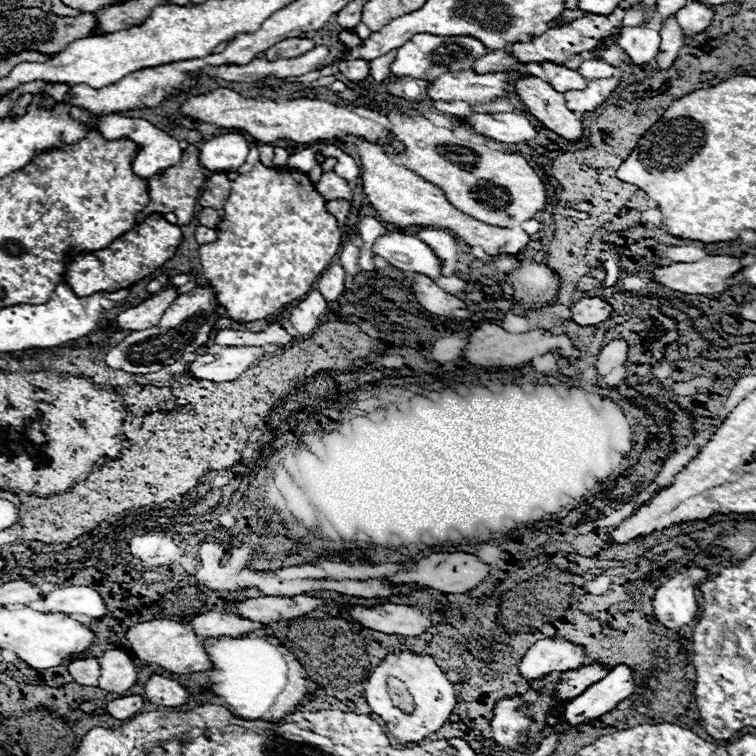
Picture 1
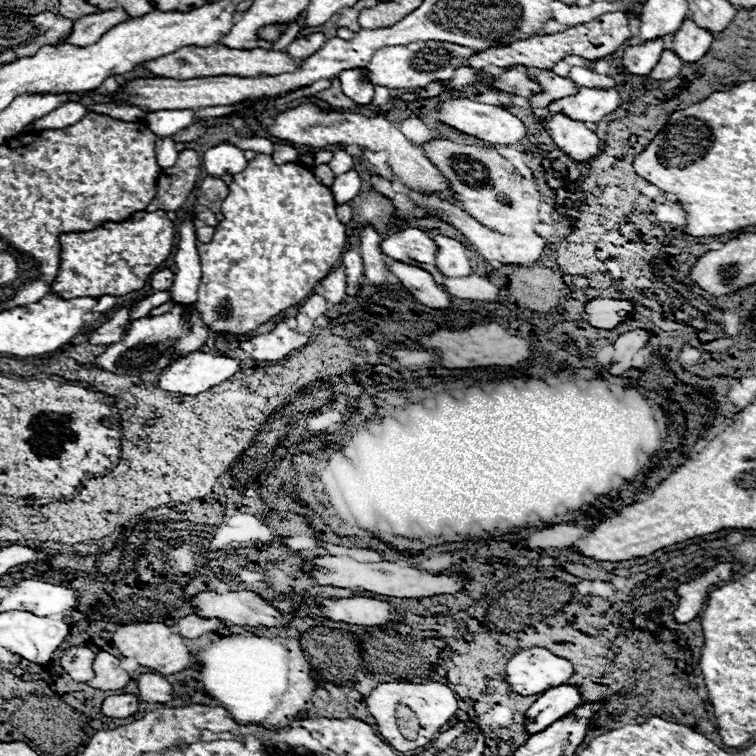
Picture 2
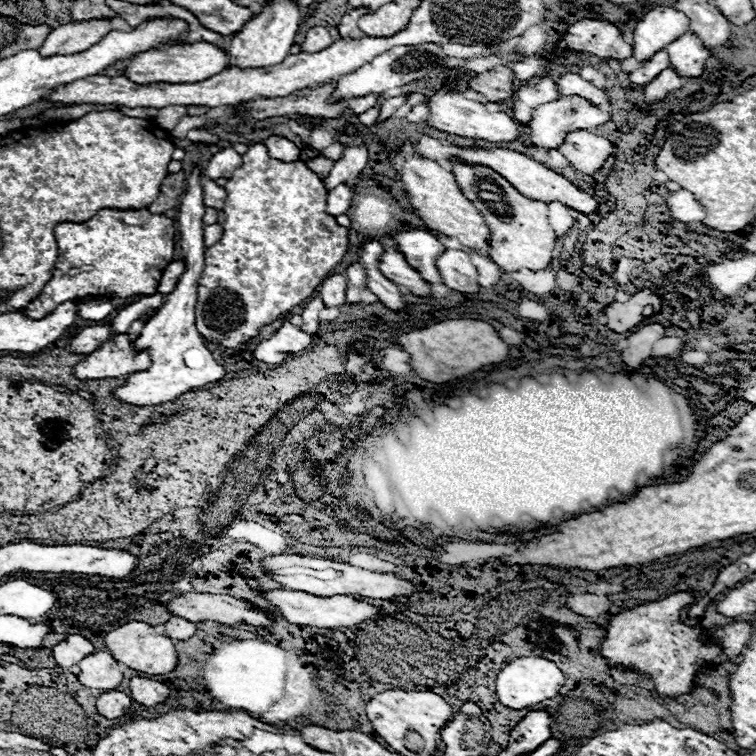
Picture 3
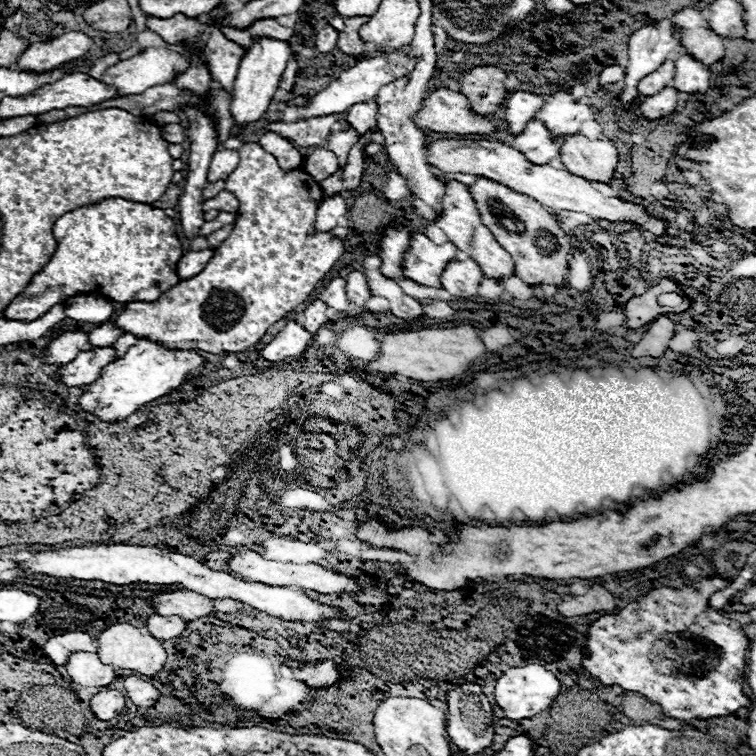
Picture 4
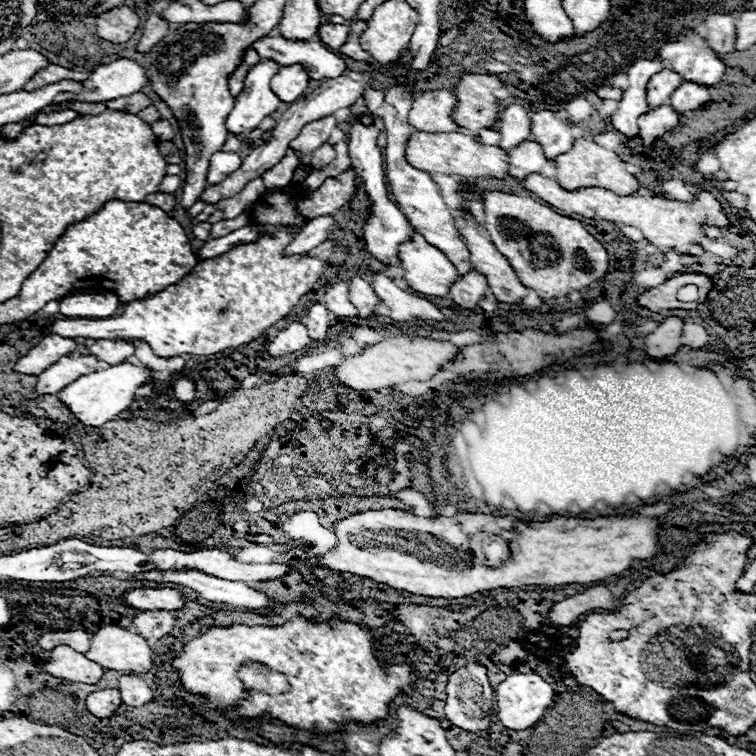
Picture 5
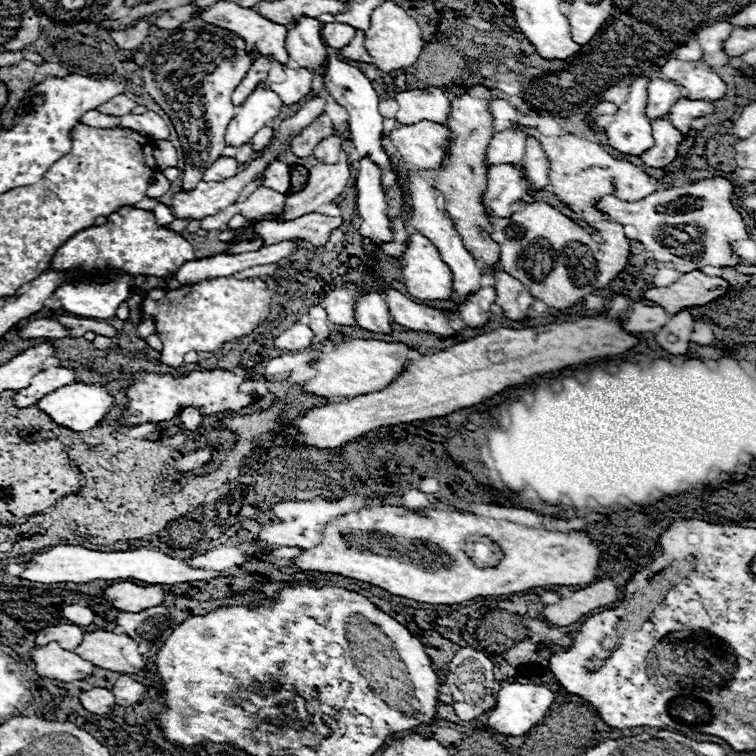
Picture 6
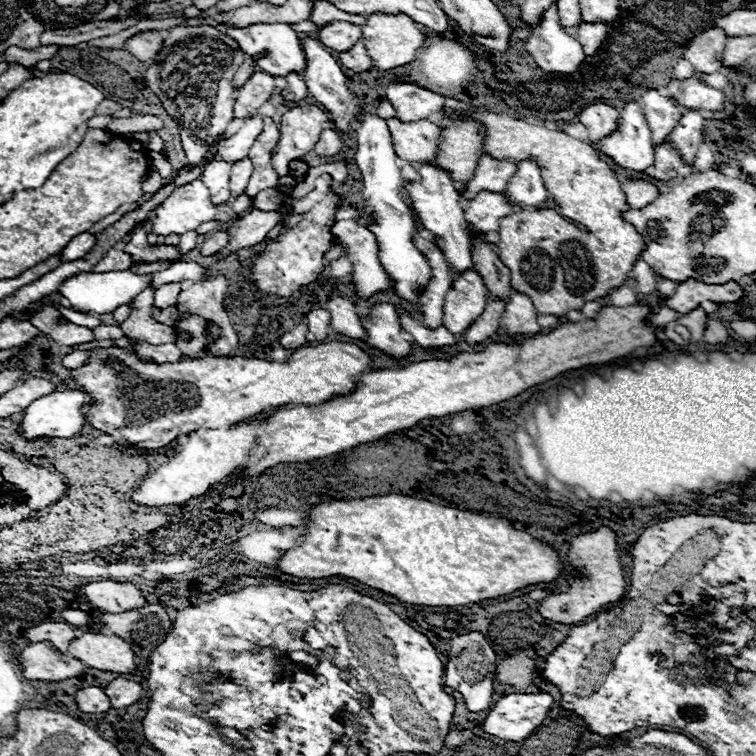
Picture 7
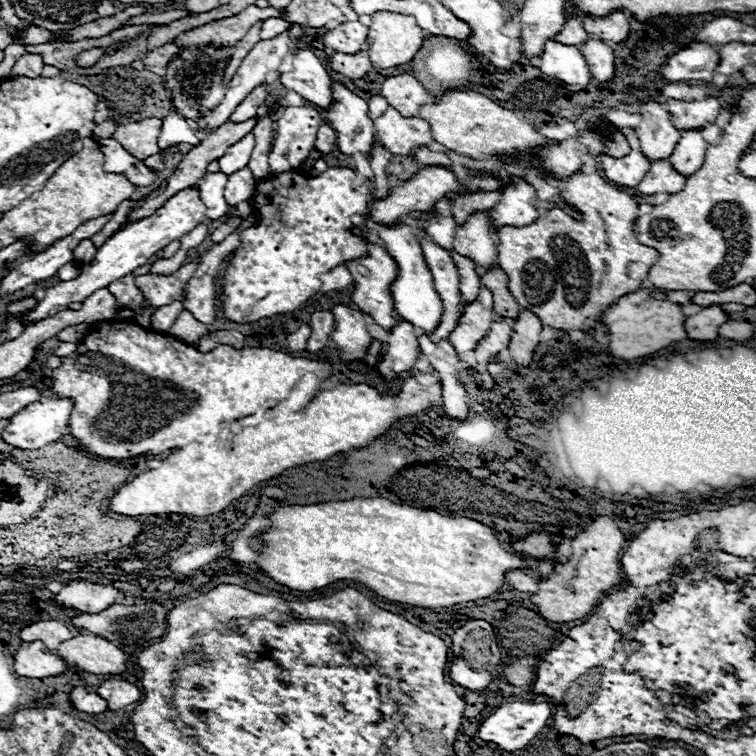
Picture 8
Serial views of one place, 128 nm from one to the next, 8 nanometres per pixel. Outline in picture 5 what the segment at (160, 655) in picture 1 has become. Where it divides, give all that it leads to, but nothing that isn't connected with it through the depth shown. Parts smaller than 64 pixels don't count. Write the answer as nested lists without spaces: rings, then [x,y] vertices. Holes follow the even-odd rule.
[[[112,624],[92,636],[86,658],[118,672],[146,674],[152,668],[152,648],[148,642],[140,634]]]

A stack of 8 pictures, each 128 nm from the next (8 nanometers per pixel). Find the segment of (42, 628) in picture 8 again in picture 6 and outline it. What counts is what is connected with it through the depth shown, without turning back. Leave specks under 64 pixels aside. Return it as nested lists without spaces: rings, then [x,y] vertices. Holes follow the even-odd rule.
[[[60,624],[60,626],[50,626],[50,628],[40,630],[36,634],[36,644],[44,646],[44,644],[50,644],[50,642],[58,642],[62,648],[74,650],[82,642],[82,636],[84,636],[84,632],[78,626]]]

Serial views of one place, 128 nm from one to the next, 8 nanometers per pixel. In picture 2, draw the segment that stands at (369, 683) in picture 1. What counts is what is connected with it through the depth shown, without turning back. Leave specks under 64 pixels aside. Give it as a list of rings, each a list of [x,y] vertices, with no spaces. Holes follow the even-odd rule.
[[[428,680],[428,682],[380,682],[366,698],[366,704],[368,704],[368,710],[370,714],[376,718],[376,724],[378,724],[378,732],[382,734],[382,738],[398,752],[408,752],[408,750],[416,750],[416,748],[422,748],[422,746],[428,746],[436,734],[440,732],[442,724],[446,724],[458,710],[458,700],[456,700],[456,694],[450,690],[450,686],[446,684],[438,684],[434,680]],[[398,702],[404,702],[408,704],[412,710],[416,710],[416,716],[420,720],[420,732],[418,732],[418,738],[416,742],[410,742],[406,740],[400,730],[398,730],[398,724],[396,724],[396,716],[394,716],[394,708]]]

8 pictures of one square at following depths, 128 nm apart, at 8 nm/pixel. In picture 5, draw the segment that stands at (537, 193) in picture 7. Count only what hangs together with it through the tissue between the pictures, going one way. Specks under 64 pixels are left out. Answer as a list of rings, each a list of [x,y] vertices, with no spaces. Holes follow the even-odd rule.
[[[546,110],[544,118],[538,118],[538,112],[532,116],[532,136],[544,148],[546,158],[556,158],[558,154],[570,150],[574,136],[572,136],[572,122],[564,122],[556,118],[556,112]]]

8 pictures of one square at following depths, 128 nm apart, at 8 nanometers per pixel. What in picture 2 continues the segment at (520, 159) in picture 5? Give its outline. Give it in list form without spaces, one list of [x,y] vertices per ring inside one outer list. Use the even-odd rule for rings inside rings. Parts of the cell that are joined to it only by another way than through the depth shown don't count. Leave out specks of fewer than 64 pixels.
[[[580,88],[576,94],[566,96],[550,106],[552,112],[564,112],[572,120],[600,122],[606,114],[616,110],[620,102],[616,88]]]

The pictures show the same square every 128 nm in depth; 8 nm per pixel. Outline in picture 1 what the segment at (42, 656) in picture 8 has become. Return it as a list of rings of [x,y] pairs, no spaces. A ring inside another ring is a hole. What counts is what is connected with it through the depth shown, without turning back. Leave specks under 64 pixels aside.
[[[108,650],[100,658],[100,682],[98,688],[122,694],[130,690],[138,680],[138,668],[134,666],[134,660],[124,650]]]

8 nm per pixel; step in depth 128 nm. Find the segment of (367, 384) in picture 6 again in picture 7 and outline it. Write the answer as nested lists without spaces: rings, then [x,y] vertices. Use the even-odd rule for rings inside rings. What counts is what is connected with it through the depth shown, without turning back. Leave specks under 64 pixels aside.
[[[328,342],[308,348],[298,348],[286,364],[266,362],[258,358],[194,358],[184,362],[144,364],[130,354],[130,348],[94,348],[90,364],[72,370],[72,378],[86,394],[96,398],[96,406],[86,406],[88,424],[110,434],[120,446],[164,448],[180,432],[190,434],[196,428],[222,428],[260,414],[270,406],[286,404],[320,404],[334,396],[350,394],[358,388],[358,378],[372,364],[372,354],[356,344]]]

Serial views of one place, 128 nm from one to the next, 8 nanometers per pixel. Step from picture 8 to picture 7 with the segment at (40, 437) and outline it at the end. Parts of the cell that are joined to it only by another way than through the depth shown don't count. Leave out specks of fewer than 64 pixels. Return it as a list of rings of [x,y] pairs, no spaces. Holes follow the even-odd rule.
[[[82,390],[52,392],[34,400],[24,410],[20,428],[28,440],[38,436],[74,438],[86,424],[86,416],[82,414],[84,404],[94,404],[94,398]]]

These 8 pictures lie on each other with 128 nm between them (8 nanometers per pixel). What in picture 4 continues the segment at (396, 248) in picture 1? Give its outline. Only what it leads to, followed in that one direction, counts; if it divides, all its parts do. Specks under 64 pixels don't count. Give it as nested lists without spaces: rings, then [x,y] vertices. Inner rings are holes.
[[[412,234],[410,248],[404,254],[404,272],[408,280],[414,280],[422,286],[442,288],[440,276],[446,264],[458,256],[458,248],[452,242],[436,244],[426,234]]]

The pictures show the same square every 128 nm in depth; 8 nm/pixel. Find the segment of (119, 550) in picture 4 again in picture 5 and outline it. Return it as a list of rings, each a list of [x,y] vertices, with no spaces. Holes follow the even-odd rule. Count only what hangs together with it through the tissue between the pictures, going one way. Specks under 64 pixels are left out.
[[[150,570],[140,572],[138,576],[128,576],[128,580],[148,580],[148,582],[174,582],[196,590],[202,598],[210,602],[224,602],[228,606],[238,608],[276,608],[276,602],[268,600],[268,594],[256,590],[246,582],[222,580],[218,576],[210,576],[198,570]]]

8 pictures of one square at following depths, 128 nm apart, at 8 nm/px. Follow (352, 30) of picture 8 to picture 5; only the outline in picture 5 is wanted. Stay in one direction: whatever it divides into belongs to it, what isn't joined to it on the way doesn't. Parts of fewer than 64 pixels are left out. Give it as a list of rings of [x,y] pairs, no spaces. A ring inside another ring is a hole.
[[[324,24],[318,30],[318,36],[320,36],[322,44],[326,44],[332,50],[338,50],[346,42],[346,38],[348,38],[348,26],[342,26],[342,24]]]

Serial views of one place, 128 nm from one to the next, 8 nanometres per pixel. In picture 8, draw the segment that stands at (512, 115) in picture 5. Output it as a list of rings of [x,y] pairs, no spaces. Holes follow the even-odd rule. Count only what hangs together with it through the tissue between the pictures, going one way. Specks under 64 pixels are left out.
[[[476,190],[476,192],[460,192],[458,196],[454,196],[452,200],[452,214],[456,224],[464,224],[466,216],[478,210],[488,210],[494,208],[498,204],[502,196],[502,190]]]

